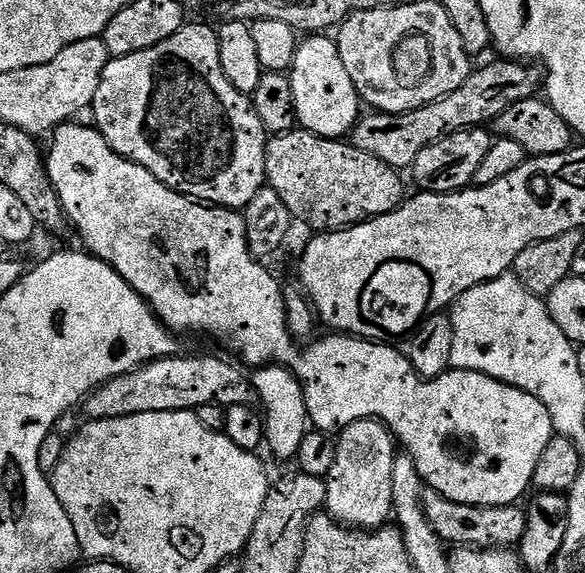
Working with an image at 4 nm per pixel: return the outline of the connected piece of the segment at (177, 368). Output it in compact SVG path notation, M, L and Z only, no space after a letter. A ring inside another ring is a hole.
M178 354L152 360L93 389L83 401L86 417L89 420L110 420L152 412L191 412L208 404L222 404L224 408L236 404L256 405L259 397L246 365L236 359L228 359Z

